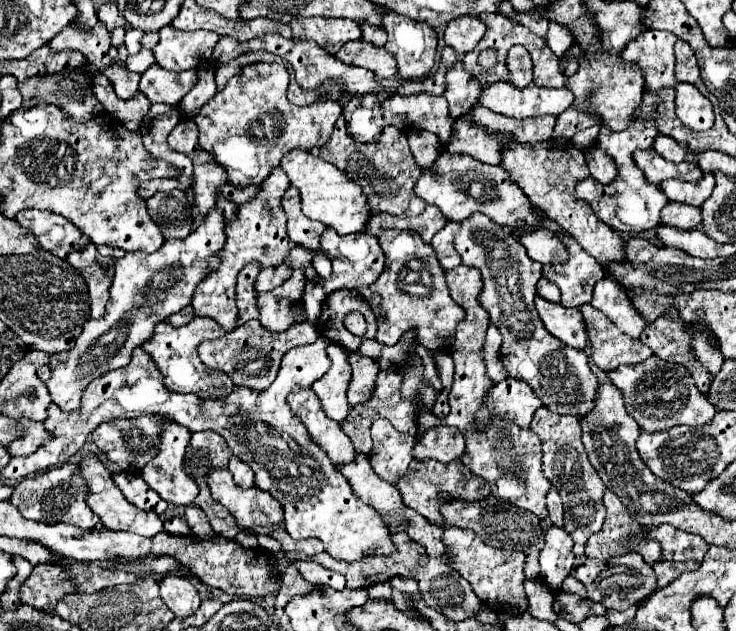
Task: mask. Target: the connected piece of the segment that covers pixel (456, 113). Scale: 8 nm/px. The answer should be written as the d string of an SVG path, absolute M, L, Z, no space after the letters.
M457 62L455 66L449 68L449 72L445 76L445 84L447 84L445 98L449 102L449 114L453 118L459 118L465 112L469 112L475 106L475 102L479 100L479 94L483 88L475 76L471 76L463 70L461 62Z

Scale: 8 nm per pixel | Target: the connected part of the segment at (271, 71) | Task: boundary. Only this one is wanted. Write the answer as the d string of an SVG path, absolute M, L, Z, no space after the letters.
M251 64L233 76L193 118L199 126L201 148L213 154L217 164L227 170L231 184L259 184L271 174L285 152L293 148L311 152L313 148L321 148L331 136L335 120L343 112L339 102L317 100L299 108L287 100L285 92L287 68L283 64Z

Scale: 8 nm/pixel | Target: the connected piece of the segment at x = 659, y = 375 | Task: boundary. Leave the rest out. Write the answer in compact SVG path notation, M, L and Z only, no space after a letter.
M651 356L635 366L619 366L607 372L607 376L623 392L627 412L637 420L641 430L655 432L679 424L699 426L711 422L715 414L715 406L705 398L705 394L699 394L691 374L687 374L687 368L675 362L667 362L657 356Z

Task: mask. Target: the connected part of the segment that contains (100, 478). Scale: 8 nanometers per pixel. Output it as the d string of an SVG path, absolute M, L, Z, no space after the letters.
M85 454L83 456L83 460L79 462L79 474L83 474L83 480L87 482L87 490L89 490L87 504L101 518L105 528L123 530L123 532L135 532L135 534L141 534L145 538L151 538L151 536L155 536L157 532L163 530L163 522L159 520L159 516L155 512L145 512L145 510L133 506L131 502L127 502L127 498L115 486L111 474L107 474L107 468L103 466L103 462L95 454Z

